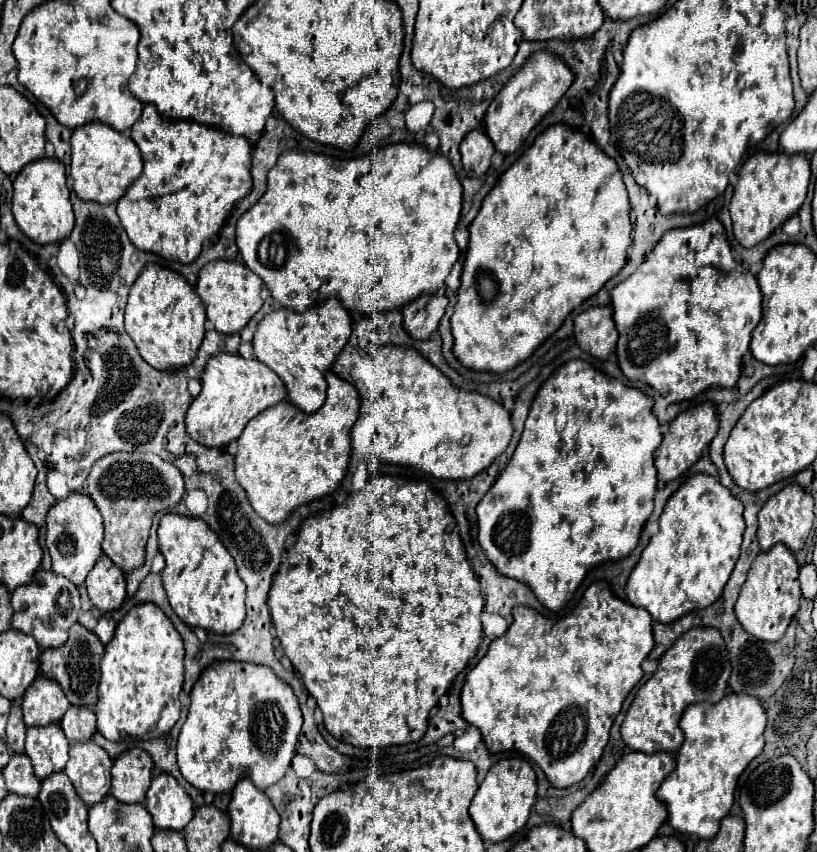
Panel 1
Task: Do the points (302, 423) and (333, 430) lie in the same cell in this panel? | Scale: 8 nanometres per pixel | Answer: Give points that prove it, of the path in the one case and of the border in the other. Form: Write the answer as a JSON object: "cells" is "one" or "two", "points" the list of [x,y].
{"cells":"one","points":[[320,420]]}

